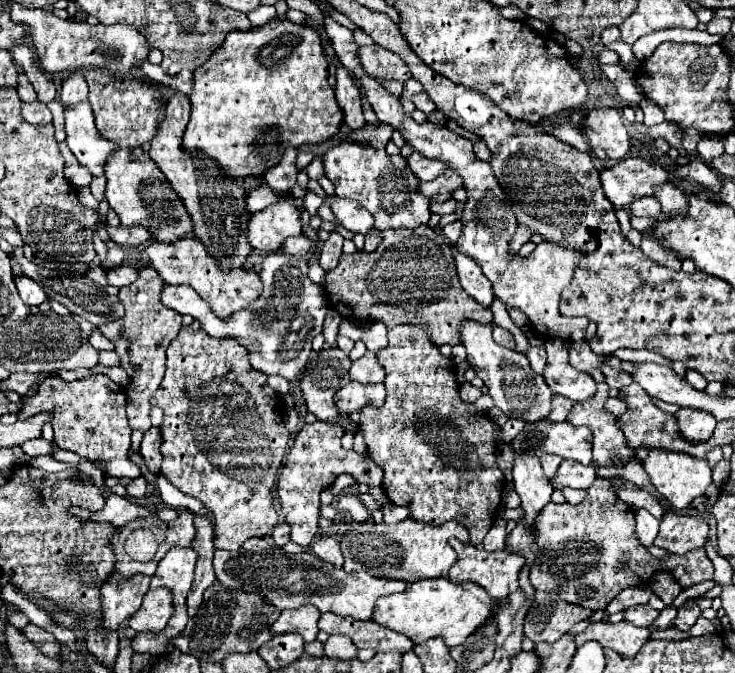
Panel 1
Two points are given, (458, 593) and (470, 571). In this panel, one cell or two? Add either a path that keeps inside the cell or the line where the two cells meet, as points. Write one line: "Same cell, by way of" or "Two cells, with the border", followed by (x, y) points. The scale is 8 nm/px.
Two cells, with the border (446, 576), (453, 583), (474, 582), (474, 584), (484, 588), (498, 602)

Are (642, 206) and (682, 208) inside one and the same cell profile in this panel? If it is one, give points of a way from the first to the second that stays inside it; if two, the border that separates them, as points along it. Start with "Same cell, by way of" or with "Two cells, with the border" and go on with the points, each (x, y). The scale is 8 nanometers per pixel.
Two cells, with the border (654, 194), (658, 202), (661, 203), (662, 212)

